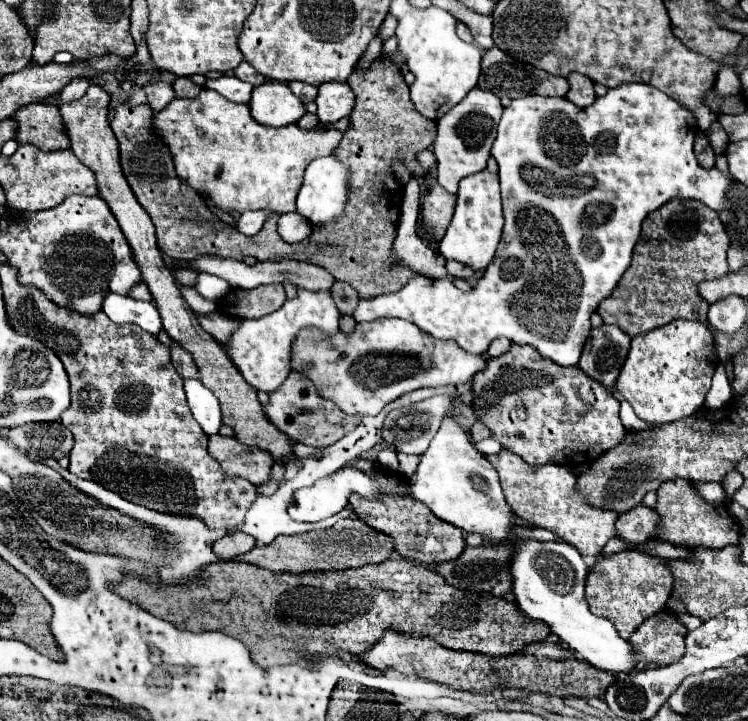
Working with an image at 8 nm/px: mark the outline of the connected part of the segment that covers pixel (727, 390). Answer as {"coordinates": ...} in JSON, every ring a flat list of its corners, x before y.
{"coordinates":[[718,364,714,378,712,378,712,388,706,396,706,406,708,408,720,408,732,398,732,388,726,376,726,364]]}

